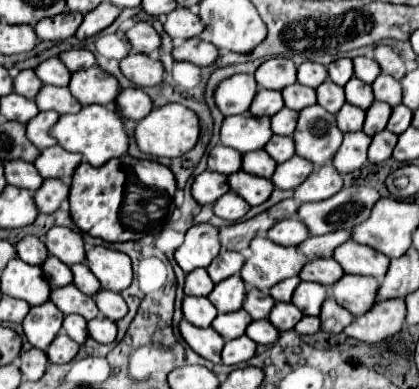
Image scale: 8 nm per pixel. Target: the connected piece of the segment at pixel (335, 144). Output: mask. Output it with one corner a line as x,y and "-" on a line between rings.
312,105
300,111
298,129
294,131
296,155
324,165
342,145
344,133
336,125
336,117
320,105

